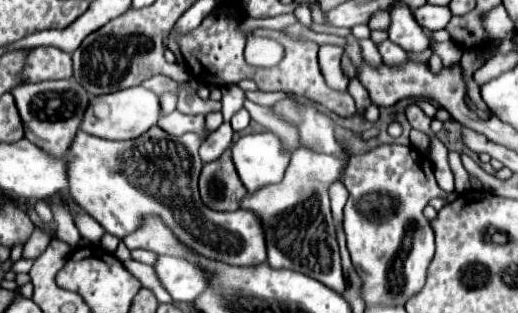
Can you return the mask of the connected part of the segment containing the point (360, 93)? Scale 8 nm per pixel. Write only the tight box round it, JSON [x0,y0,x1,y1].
[349,78,371,112]

